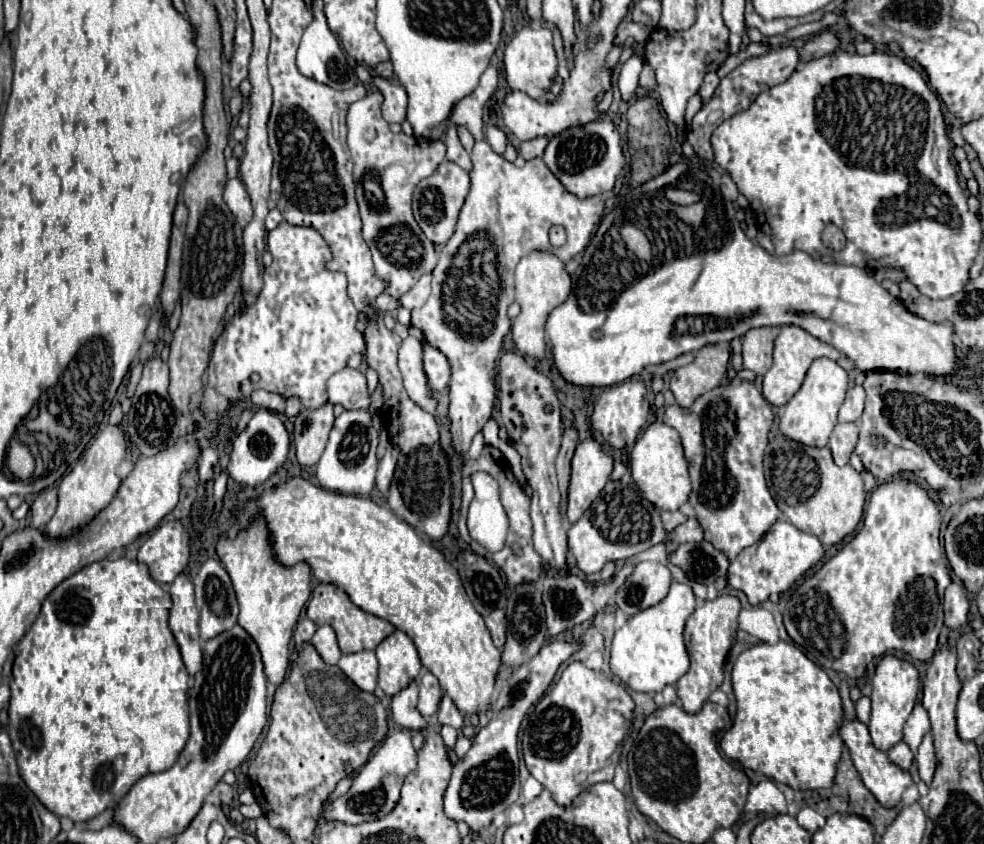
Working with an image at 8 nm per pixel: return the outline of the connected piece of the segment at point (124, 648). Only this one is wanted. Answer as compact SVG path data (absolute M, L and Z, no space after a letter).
M128 558L98 560L84 566L80 572L66 578L64 582L60 582L46 596L36 622L18 642L12 682L10 682L12 694L8 704L8 734L12 740L12 748L16 752L20 776L24 778L26 786L38 796L38 800L56 816L68 816L76 824L82 824L102 814L106 808L114 808L126 796L128 788L132 788L132 784L140 780L140 776L146 776L148 772L164 772L164 768L170 768L178 760L180 752L184 750L186 740L190 736L190 724L188 724L188 678L190 676L182 662L180 648L174 640L174 634L168 628L170 608L172 608L170 594L152 580L146 564L140 564Z

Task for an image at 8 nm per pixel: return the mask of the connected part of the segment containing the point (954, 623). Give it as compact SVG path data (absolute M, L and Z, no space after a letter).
M952 582L946 588L946 596L944 596L944 618L946 618L946 626L950 630L958 630L962 624L966 624L968 620L968 598L966 598L966 590Z

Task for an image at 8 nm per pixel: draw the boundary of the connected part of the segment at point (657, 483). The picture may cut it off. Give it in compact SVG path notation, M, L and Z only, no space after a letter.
M656 420L642 432L642 436L638 438L638 442L630 452L630 470L644 498L648 498L656 508L672 512L678 510L688 500L690 494L688 464L684 458L680 436L672 426L666 426L664 422Z

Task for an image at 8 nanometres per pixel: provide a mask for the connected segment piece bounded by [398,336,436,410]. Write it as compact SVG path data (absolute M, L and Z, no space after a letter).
M408 336L398 354L398 368L404 378L404 388L414 404L418 404L422 410L436 410L436 402L432 398L432 392L428 392L424 368L422 368L422 342L414 336Z

